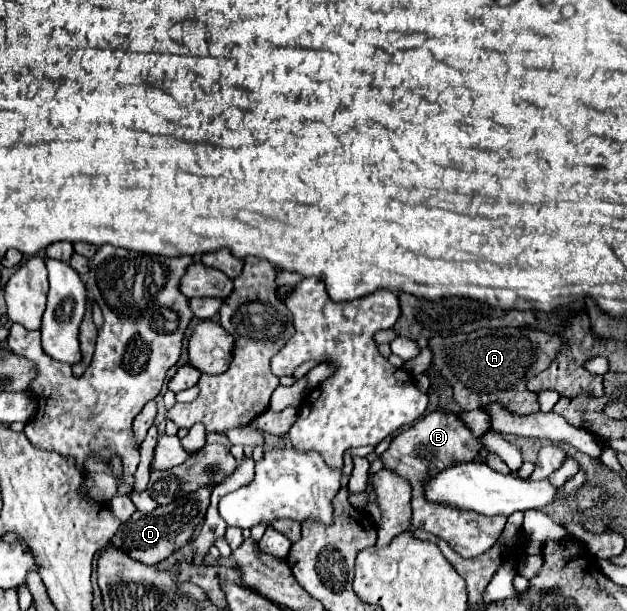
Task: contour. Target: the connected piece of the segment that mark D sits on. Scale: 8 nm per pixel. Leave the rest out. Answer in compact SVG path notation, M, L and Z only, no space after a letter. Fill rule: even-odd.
M208 487L198 489L196 493L190 493L188 497L182 497L170 505L160 505L152 513L136 511L124 525L120 525L118 533L112 537L110 543L116 545L118 549L126 551L132 559L136 559L144 565L156 565L156 563L164 561L176 549L184 547L192 539L196 525L200 525L206 515L206 509L210 503L210 491L212 489L208 489Z

